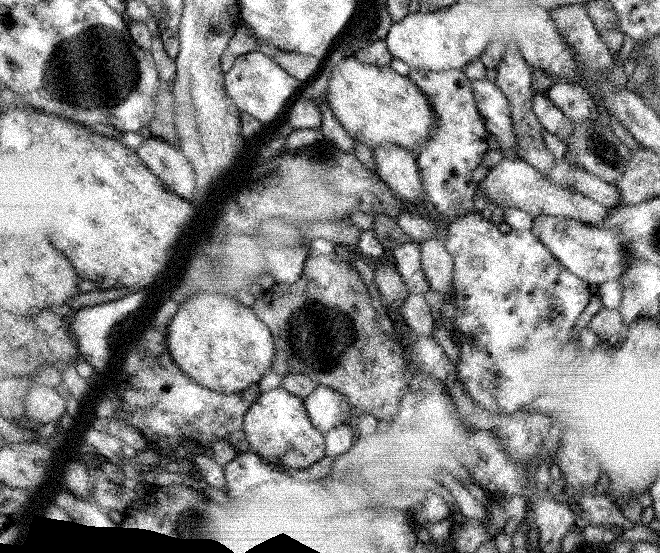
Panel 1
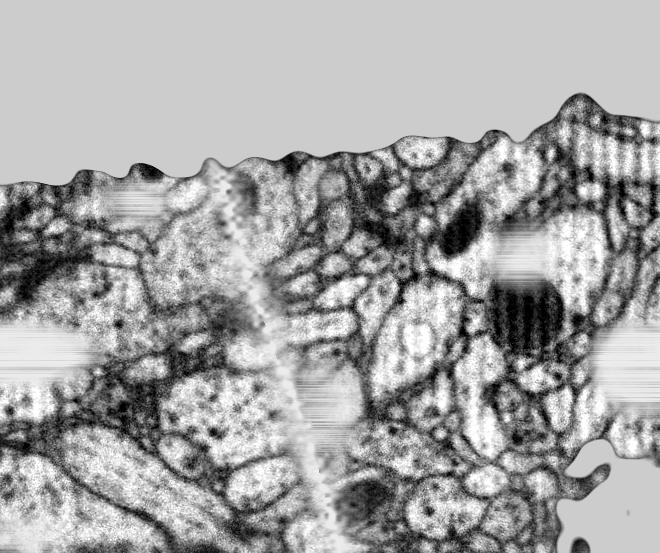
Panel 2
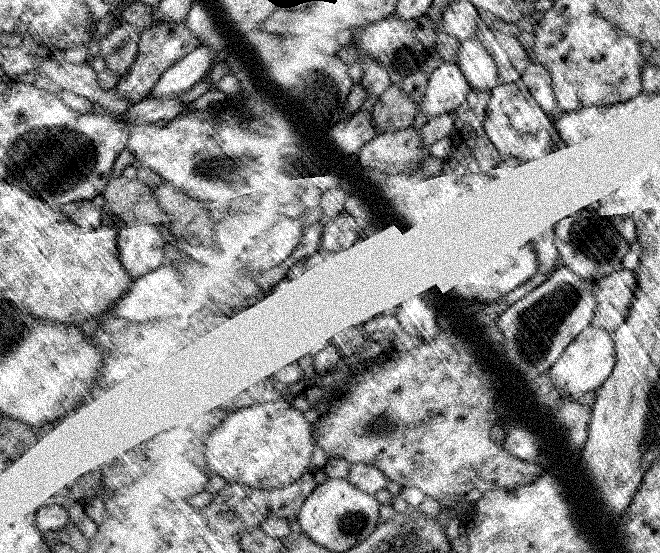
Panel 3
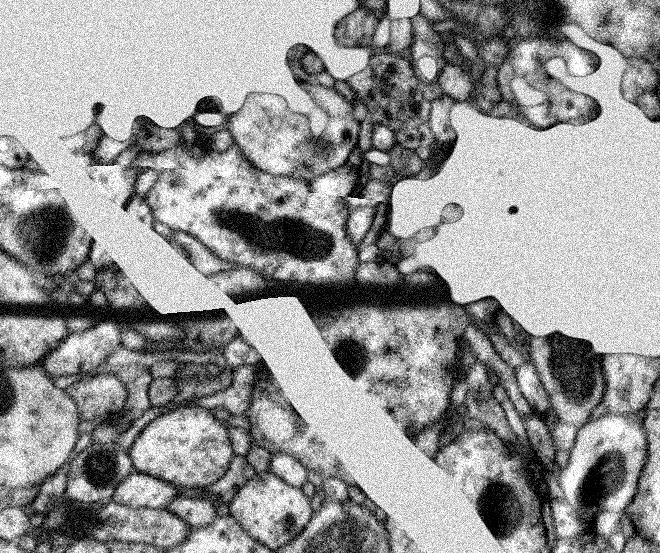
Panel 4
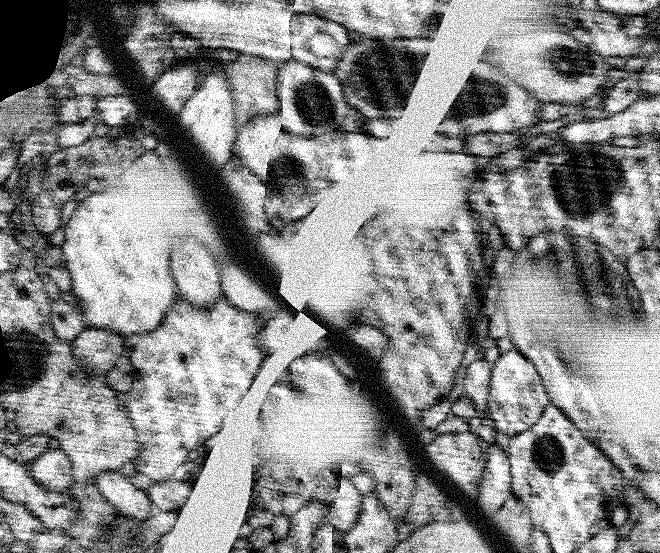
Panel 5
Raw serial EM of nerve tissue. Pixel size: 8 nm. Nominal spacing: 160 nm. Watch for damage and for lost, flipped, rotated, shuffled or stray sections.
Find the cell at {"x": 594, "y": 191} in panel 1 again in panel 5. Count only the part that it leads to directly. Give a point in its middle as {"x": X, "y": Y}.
{"x": 304, "y": 100}

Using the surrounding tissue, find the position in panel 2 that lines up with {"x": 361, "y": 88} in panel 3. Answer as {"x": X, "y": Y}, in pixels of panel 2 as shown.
{"x": 514, "y": 368}

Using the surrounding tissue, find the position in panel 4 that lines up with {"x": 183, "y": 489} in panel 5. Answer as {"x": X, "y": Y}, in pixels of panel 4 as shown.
{"x": 103, "y": 266}

